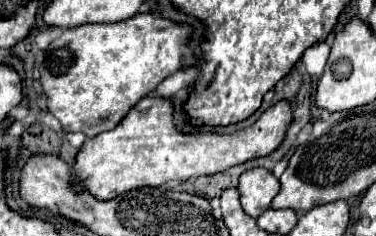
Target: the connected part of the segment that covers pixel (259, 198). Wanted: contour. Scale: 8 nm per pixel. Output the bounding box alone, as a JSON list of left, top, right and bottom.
[239,169,279,217]

